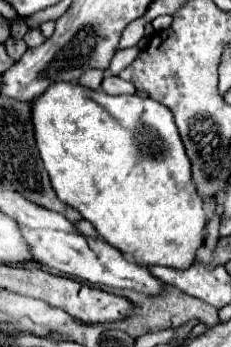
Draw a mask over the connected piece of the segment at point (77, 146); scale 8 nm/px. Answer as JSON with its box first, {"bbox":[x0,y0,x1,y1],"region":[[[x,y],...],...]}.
{"bbox":[30,82,208,268],"region":[[[54,82],[52,86],[48,86],[46,92],[42,92],[40,96],[36,96],[30,102],[30,110],[32,110],[32,124],[34,124],[34,138],[36,138],[36,146],[40,152],[40,158],[46,166],[46,172],[52,180],[52,188],[56,190],[58,198],[72,206],[74,210],[78,210],[82,214],[84,220],[92,222],[92,226],[96,228],[96,232],[100,234],[100,238],[104,238],[110,246],[118,248],[122,254],[132,256],[138,264],[160,264],[160,266],[170,266],[170,268],[186,268],[196,260],[196,248],[200,248],[204,244],[204,224],[208,222],[204,208],[202,208],[202,198],[198,198],[194,184],[190,182],[190,160],[186,158],[182,140],[178,136],[176,124],[174,124],[174,116],[172,112],[162,106],[160,102],[154,102],[148,96],[108,96],[106,92],[98,92],[98,90],[90,90],[84,88],[82,84],[72,84],[72,82]]]}

